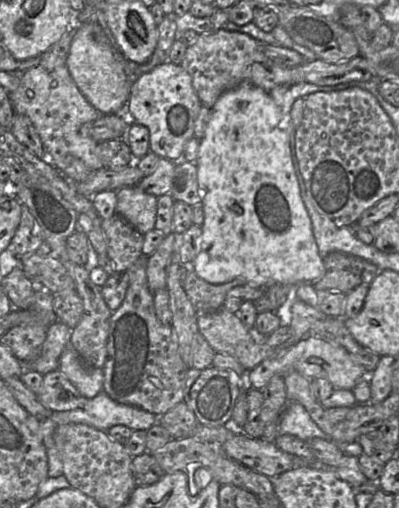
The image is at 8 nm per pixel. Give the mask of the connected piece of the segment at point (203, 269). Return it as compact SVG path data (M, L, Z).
M248 82L222 93L210 109L195 166L204 214L200 248L193 260L199 278L214 285L245 279L255 286L268 281L296 286L315 283L323 277L325 267L301 198L288 135L281 128L281 112L269 93Z

